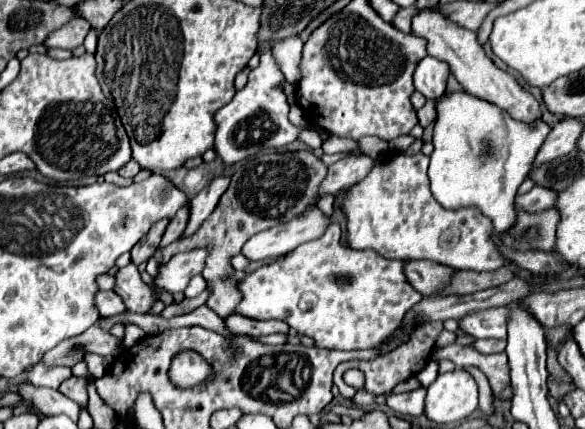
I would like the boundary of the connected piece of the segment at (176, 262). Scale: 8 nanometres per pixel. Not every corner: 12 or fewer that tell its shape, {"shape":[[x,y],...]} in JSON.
{"shape":[[208,249],[174,255],[158,267],[154,295],[184,291],[206,267]]}

